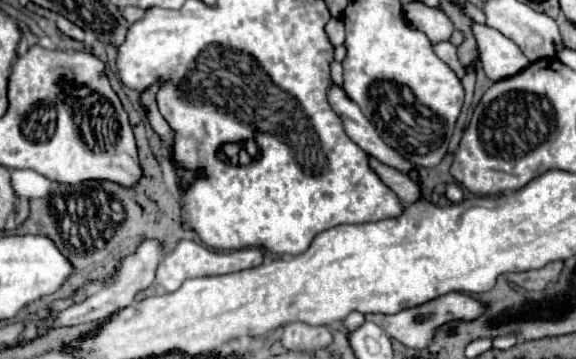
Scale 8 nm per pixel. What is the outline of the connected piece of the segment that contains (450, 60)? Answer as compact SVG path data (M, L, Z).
M438 43L438 45L434 45L434 53L444 61L444 63L448 63L448 67L458 75L458 79L462 79L464 77L464 67L462 67L462 63L460 63L460 59L458 59L458 55L456 55L456 47L452 45L452 43Z

